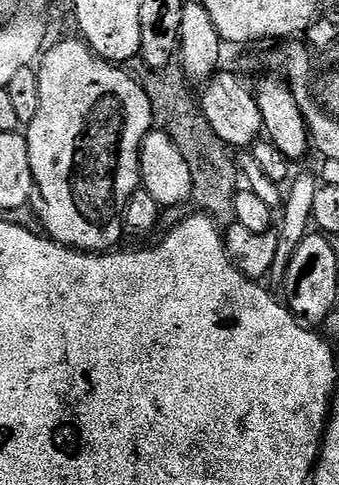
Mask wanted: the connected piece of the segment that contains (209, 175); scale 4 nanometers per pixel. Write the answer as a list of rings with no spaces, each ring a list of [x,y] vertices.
[[[142,63],[136,64],[135,67],[134,76],[145,95],[149,95],[152,122],[162,132],[171,136],[181,155],[185,155],[185,163],[189,163],[189,171],[193,175],[194,204],[199,204],[203,208],[200,210],[220,226],[232,224],[235,216],[235,195],[240,188],[241,177],[237,172],[236,162],[235,165],[231,162],[232,154],[228,146],[224,145],[221,139],[217,139],[217,131],[209,127],[196,94],[195,97],[191,94],[193,89],[183,75],[183,66],[172,63],[158,71],[148,69]]]

